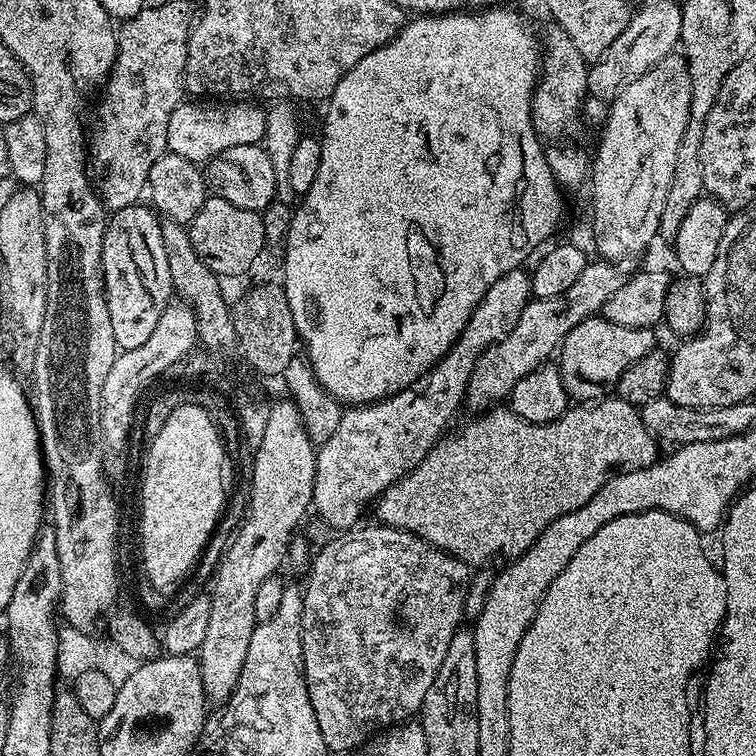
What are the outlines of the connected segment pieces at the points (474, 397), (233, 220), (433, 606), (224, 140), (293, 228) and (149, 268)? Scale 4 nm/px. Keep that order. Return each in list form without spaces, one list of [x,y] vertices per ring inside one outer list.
[[[593,259],[564,296],[529,300],[526,310],[522,310],[522,318],[518,318],[518,326],[514,326],[514,330],[510,330],[506,338],[491,344],[478,358],[468,383],[467,407],[476,408],[472,410],[487,410],[507,401],[514,386],[518,386],[518,382],[522,382],[522,378],[526,378],[530,370],[545,363],[551,357],[548,355],[551,352],[553,355],[559,349],[566,334],[574,330],[578,322],[603,313],[606,301],[623,286],[626,279],[626,272],[620,268],[623,267],[611,260]]]
[[[209,195],[208,200],[194,214],[191,224],[187,225],[190,242],[194,242],[194,254],[210,266],[215,276],[240,276],[252,268],[252,263],[266,248],[261,213],[254,210],[242,210],[242,206],[234,206],[234,202],[226,202],[226,198]]]
[[[357,527],[345,531],[337,540],[332,540],[321,552],[317,551],[307,569],[308,584],[303,585],[304,609],[302,610],[302,662],[306,690],[310,696],[310,706],[314,706],[314,718],[318,718],[318,730],[322,730],[322,738],[326,742],[329,753],[348,752],[359,749],[369,739],[393,724],[411,721],[419,713],[422,702],[426,698],[426,690],[430,690],[434,678],[438,678],[438,670],[442,670],[442,662],[446,658],[446,650],[450,647],[450,638],[461,627],[460,620],[465,619],[464,603],[470,583],[469,565],[463,564],[458,557],[443,552],[433,544],[428,544],[412,532],[403,532],[400,528]]]
[[[200,98],[189,101],[189,104],[188,101],[180,103],[170,114],[168,151],[204,166],[215,156],[222,154],[222,150],[230,150],[230,146],[250,146],[263,141],[268,113],[263,107],[259,108],[259,103],[245,102],[240,98],[212,102],[216,104],[204,104],[208,102]]]
[[[501,6],[483,10],[461,10],[447,14],[420,14],[409,19],[402,31],[386,46],[366,54],[366,58],[362,58],[358,62],[358,66],[354,66],[354,70],[350,70],[346,74],[346,78],[342,78],[342,82],[338,82],[338,86],[328,97],[326,101],[328,109],[324,112],[324,136],[319,137],[322,146],[322,163],[318,165],[318,178],[314,178],[314,186],[310,186],[310,190],[303,193],[301,200],[304,201],[301,202],[300,209],[297,207],[292,214],[288,235],[282,246],[282,252],[284,252],[282,287],[286,294],[286,302],[290,306],[290,314],[294,314],[297,337],[302,341],[303,351],[312,364],[318,382],[334,399],[340,401],[341,405],[375,404],[377,400],[386,400],[389,396],[398,394],[402,389],[411,386],[421,376],[425,376],[432,368],[436,367],[436,363],[452,349],[452,343],[466,330],[472,312],[480,305],[482,298],[490,290],[490,286],[494,286],[494,282],[498,282],[498,278],[510,274],[510,270],[521,267],[525,263],[523,260],[539,244],[545,243],[544,245],[547,245],[553,239],[551,236],[559,230],[560,223],[564,220],[564,196],[562,194],[564,192],[547,164],[545,149],[542,145],[540,146],[542,144],[541,137],[537,136],[536,128],[532,124],[532,94],[536,90],[536,81],[540,78],[541,64],[542,44],[538,39],[538,32],[536,36],[535,30],[524,21],[523,14],[515,12],[512,8]]]
[[[147,203],[122,206],[107,217],[102,242],[102,266],[104,297],[110,310],[110,326],[114,330],[116,347],[120,350],[138,350],[138,346],[143,346],[150,339],[154,326],[158,326],[158,318],[162,318],[162,310],[174,296],[170,265],[166,262],[166,246],[162,243],[162,220]]]

